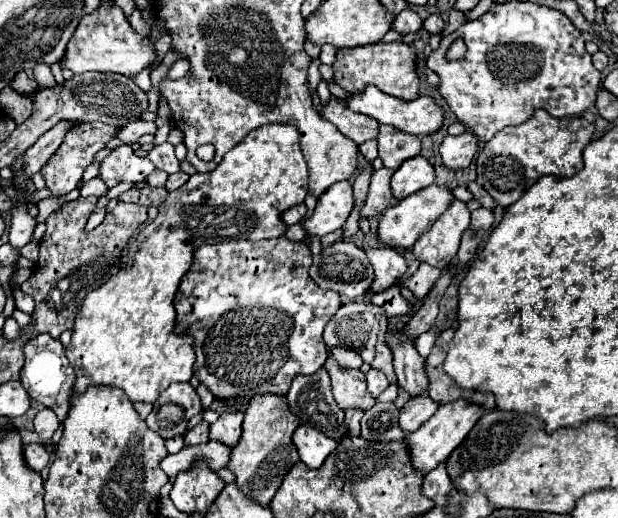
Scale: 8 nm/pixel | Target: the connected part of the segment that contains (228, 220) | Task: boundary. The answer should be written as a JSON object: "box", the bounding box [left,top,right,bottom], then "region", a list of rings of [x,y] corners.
{"box":[65,125,309,403],"region":[[[265,125],[265,127],[259,127],[255,131],[251,131],[239,145],[235,145],[225,157],[223,161],[219,163],[219,167],[215,171],[209,171],[209,173],[195,173],[193,177],[189,177],[189,181],[177,189],[177,191],[171,191],[169,197],[165,199],[165,203],[159,207],[159,215],[147,223],[135,243],[129,247],[129,255],[123,259],[123,265],[121,265],[121,271],[111,277],[105,285],[101,285],[99,289],[93,289],[91,293],[87,293],[87,297],[83,299],[79,311],[77,311],[77,317],[75,317],[75,327],[73,327],[73,337],[71,337],[71,343],[69,347],[65,349],[65,355],[69,357],[69,363],[73,365],[75,369],[75,383],[73,383],[73,393],[83,393],[87,387],[91,385],[107,385],[107,387],[119,387],[125,391],[125,395],[129,397],[131,403],[155,403],[157,397],[171,385],[171,383],[187,383],[191,377],[193,377],[193,363],[195,363],[195,353],[193,353],[193,339],[189,335],[181,337],[181,335],[175,335],[173,333],[173,327],[175,327],[175,307],[173,307],[173,297],[175,297],[175,291],[179,287],[179,281],[181,277],[187,273],[187,269],[191,267],[191,253],[201,247],[201,245],[217,245],[217,243],[223,243],[223,241],[237,241],[237,239],[249,239],[249,241],[259,241],[259,239],[273,239],[273,237],[281,237],[285,235],[287,231],[287,225],[283,223],[283,213],[301,203],[305,199],[305,195],[309,193],[309,173],[307,173],[307,163],[303,159],[303,153],[299,149],[299,131],[293,127],[293,125]]]}

